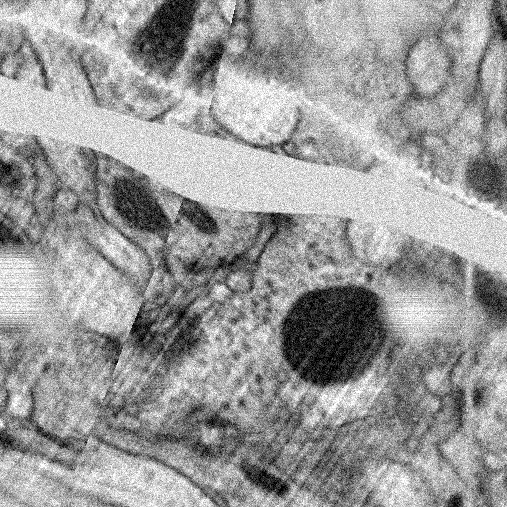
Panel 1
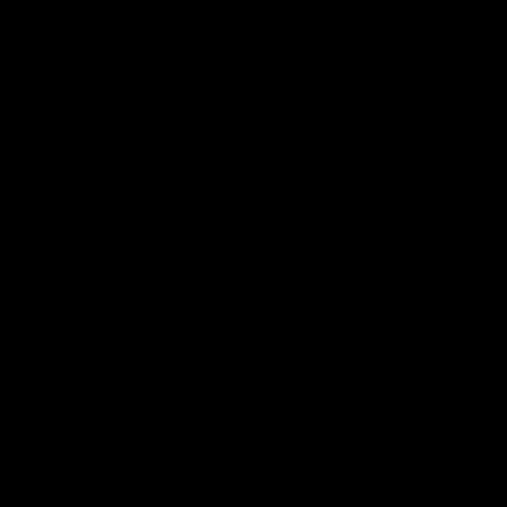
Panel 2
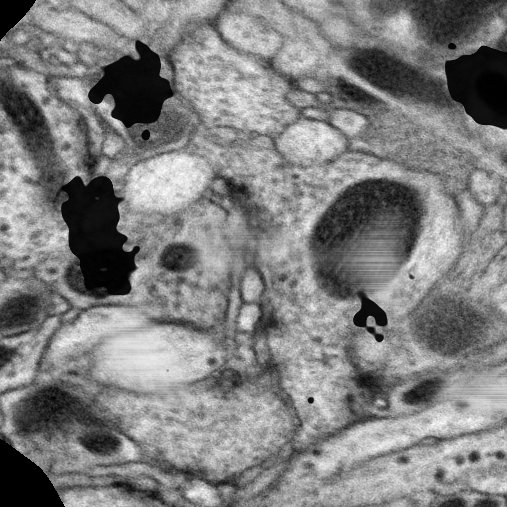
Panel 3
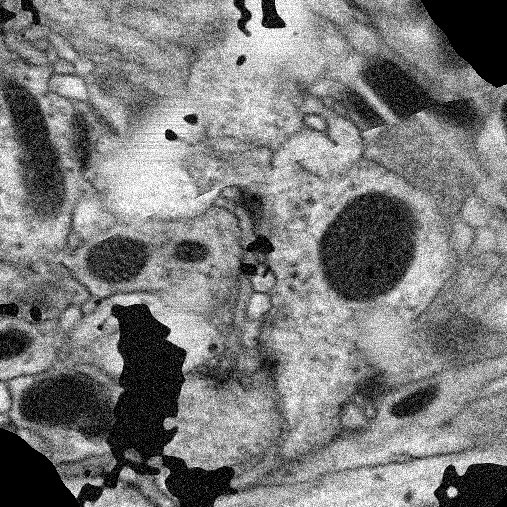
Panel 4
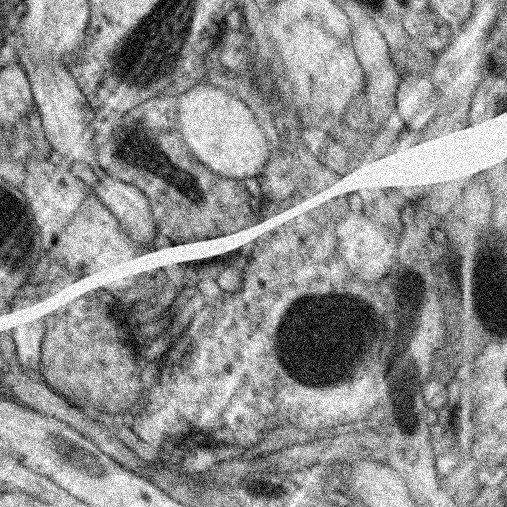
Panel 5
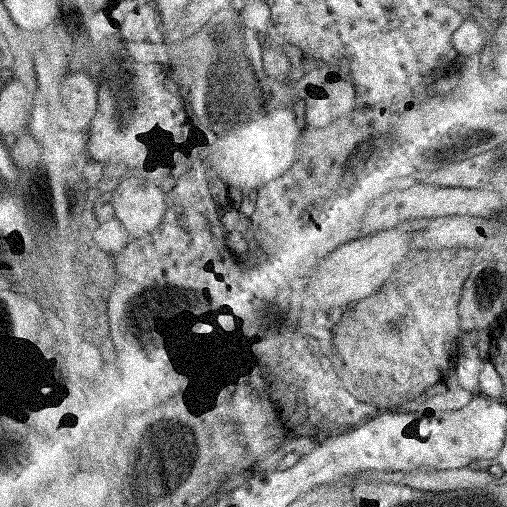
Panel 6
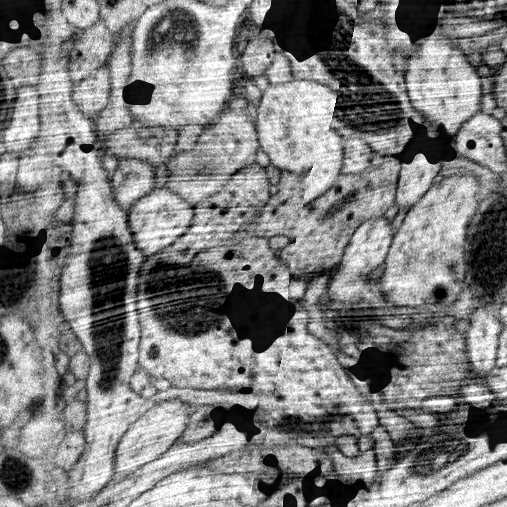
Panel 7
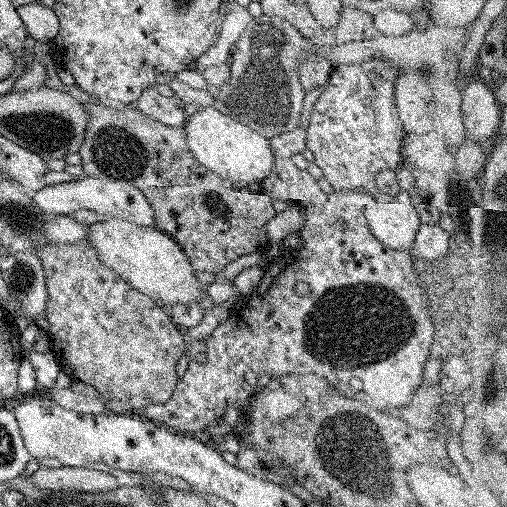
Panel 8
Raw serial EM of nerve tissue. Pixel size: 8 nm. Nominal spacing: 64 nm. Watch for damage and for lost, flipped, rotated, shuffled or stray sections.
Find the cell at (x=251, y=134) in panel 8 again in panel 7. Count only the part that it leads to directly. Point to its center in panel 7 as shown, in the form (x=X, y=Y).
(x=299, y=125)

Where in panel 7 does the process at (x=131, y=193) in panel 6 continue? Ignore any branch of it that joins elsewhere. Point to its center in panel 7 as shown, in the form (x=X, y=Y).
(x=160, y=220)

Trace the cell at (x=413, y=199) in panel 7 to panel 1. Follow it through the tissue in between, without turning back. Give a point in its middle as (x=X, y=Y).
(x=70, y=155)

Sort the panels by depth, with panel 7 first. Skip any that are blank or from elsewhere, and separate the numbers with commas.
7, 5, 1, 4, 3, 8, 6

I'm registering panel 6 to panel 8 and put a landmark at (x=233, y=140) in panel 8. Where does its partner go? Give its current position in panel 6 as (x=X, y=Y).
(x=256, y=143)

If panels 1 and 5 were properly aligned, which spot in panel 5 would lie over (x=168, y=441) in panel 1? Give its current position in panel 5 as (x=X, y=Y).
(x=165, y=467)

